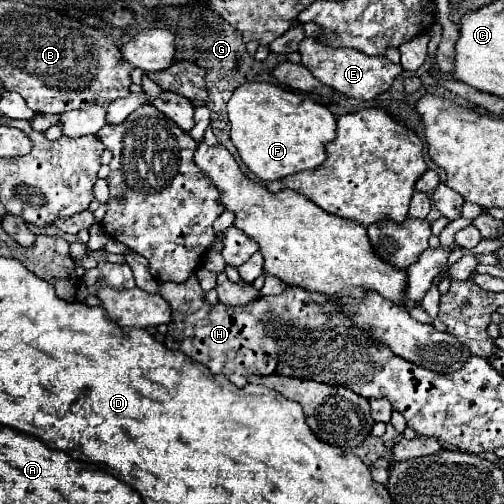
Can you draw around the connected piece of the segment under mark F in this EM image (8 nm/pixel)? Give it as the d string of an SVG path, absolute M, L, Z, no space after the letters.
M246 83L232 93L226 109L236 151L242 163L262 181L318 167L326 159L324 143L336 137L336 119L328 107L280 85Z

